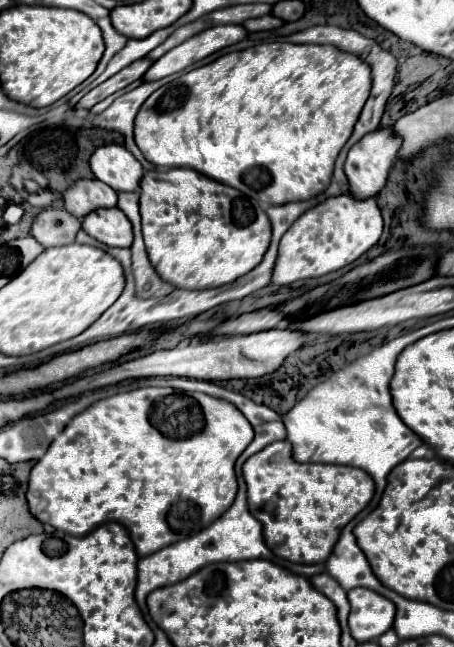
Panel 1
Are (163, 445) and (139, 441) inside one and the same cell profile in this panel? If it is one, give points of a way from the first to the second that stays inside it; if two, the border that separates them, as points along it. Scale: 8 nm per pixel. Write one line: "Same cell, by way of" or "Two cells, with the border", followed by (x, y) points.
Same cell, by way of (150, 449)

